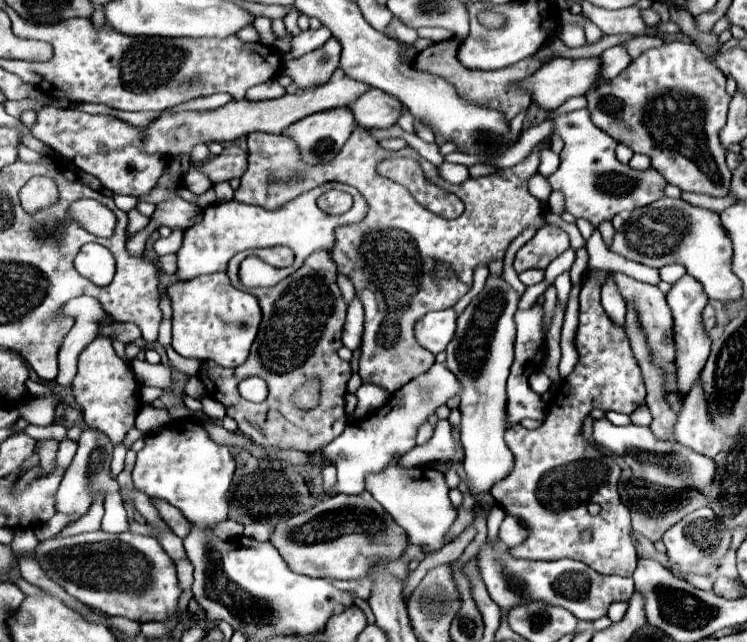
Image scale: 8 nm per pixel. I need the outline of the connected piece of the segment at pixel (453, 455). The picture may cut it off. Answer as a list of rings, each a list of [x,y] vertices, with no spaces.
[[[440,420],[434,426],[434,436],[430,438],[430,442],[424,446],[414,446],[406,456],[398,460],[398,464],[400,468],[416,468],[426,462],[440,462],[456,470],[462,458],[464,458],[462,444],[454,440],[448,420]]]

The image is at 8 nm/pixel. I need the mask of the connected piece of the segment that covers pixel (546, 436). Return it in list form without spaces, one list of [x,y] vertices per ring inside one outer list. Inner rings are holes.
[[[590,272],[588,274],[588,278],[582,282],[582,292],[580,292],[580,324],[578,324],[578,332],[576,332],[576,350],[578,350],[578,354],[580,354],[580,358],[578,358],[578,364],[574,366],[574,370],[572,370],[572,374],[562,382],[562,388],[560,388],[560,392],[564,394],[564,396],[556,396],[555,400],[550,404],[549,411],[546,416],[546,420],[544,420],[544,424],[540,426],[540,428],[536,428],[536,430],[524,430],[520,424],[516,424],[516,426],[512,426],[512,428],[508,428],[506,430],[506,434],[504,434],[504,438],[506,438],[506,444],[508,444],[508,448],[510,448],[510,452],[514,454],[514,468],[512,468],[512,472],[504,478],[504,480],[500,480],[500,482],[496,482],[494,484],[494,488],[490,490],[490,494],[494,496],[494,500],[510,514],[510,516],[514,516],[514,518],[518,518],[522,524],[526,524],[526,528],[530,530],[530,536],[526,538],[526,542],[524,544],[520,544],[520,546],[516,546],[516,548],[512,548],[510,552],[512,552],[512,556],[516,556],[516,558],[526,558],[526,560],[560,560],[560,558],[572,558],[572,560],[580,560],[580,562],[584,562],[584,564],[588,564],[592,570],[596,570],[598,574],[618,574],[618,576],[632,576],[632,572],[634,572],[634,568],[636,568],[636,550],[634,550],[634,546],[632,546],[632,542],[630,542],[630,530],[632,530],[632,526],[630,526],[630,512],[628,512],[628,508],[620,502],[620,494],[618,494],[618,478],[620,478],[620,466],[610,458],[610,456],[606,456],[606,454],[602,454],[596,446],[592,446],[580,432],[582,432],[582,422],[584,422],[584,418],[594,410],[594,408],[598,408],[598,410],[604,410],[604,412],[610,412],[610,410],[614,410],[614,412],[622,412],[622,414],[632,414],[636,408],[640,408],[640,406],[644,406],[644,402],[646,402],[646,388],[644,388],[644,382],[642,382],[642,374],[640,374],[640,368],[638,368],[638,364],[636,364],[636,358],[634,358],[634,354],[632,354],[632,350],[630,350],[630,340],[628,340],[628,336],[626,336],[626,332],[624,332],[624,326],[618,326],[616,322],[612,322],[610,318],[608,318],[608,314],[604,312],[604,308],[602,308],[602,304],[600,304],[600,282],[598,282],[598,276],[596,276],[596,272]],[[588,502],[596,502],[596,504],[600,504],[600,514],[596,514],[596,516],[590,516],[588,514],[588,510],[586,510],[586,506],[588,506]],[[584,532],[590,532],[592,534],[592,538],[590,538],[590,542],[584,542],[584,538],[582,538],[582,534]]]

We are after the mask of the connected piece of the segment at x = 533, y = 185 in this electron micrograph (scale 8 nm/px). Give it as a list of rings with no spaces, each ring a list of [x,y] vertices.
[[[536,174],[536,176],[530,178],[528,190],[530,190],[532,196],[538,198],[542,204],[548,202],[548,196],[550,196],[550,192],[552,192],[552,188],[548,188],[548,180],[546,180],[542,174]]]

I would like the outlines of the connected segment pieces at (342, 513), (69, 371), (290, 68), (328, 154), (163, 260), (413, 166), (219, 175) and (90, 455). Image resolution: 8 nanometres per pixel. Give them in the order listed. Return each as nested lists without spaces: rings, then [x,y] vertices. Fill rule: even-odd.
[[[370,492],[358,496],[334,494],[326,496],[308,512],[278,522],[272,530],[270,544],[278,548],[288,568],[296,574],[328,580],[358,580],[368,576],[376,556],[398,560],[406,546],[406,534]]]
[[[104,316],[100,324],[86,324],[86,322],[76,322],[74,328],[68,332],[68,336],[64,338],[60,352],[58,352],[58,376],[56,382],[60,386],[72,386],[72,380],[76,376],[76,362],[80,352],[96,338],[98,328],[102,324],[112,322],[110,316]]]
[[[330,38],[322,48],[292,62],[284,62],[282,70],[286,70],[286,76],[296,80],[298,88],[310,88],[328,80],[328,76],[338,68],[336,60],[340,60],[340,42]]]
[[[332,108],[332,110],[310,114],[298,122],[290,124],[284,130],[284,134],[298,144],[304,164],[328,164],[340,152],[340,148],[352,134],[354,126],[356,126],[356,120],[354,120],[352,112],[348,112],[348,108]]]
[[[176,254],[160,256],[160,258],[158,258],[158,266],[160,266],[162,272],[166,272],[166,274],[174,274],[174,272],[176,272]]]
[[[388,158],[382,160],[376,168],[380,176],[386,176],[398,184],[402,184],[424,208],[440,214],[444,218],[456,218],[464,212],[464,204],[456,194],[444,192],[440,186],[432,184],[420,164],[412,158]]]
[[[226,146],[220,156],[208,158],[200,170],[212,180],[212,184],[240,178],[246,170],[246,152],[242,152],[238,146]]]
[[[86,428],[80,434],[78,440],[78,452],[72,460],[72,464],[66,468],[58,494],[56,494],[56,510],[64,512],[64,514],[76,514],[76,516],[84,516],[92,504],[94,494],[98,492],[116,492],[118,490],[118,482],[116,478],[110,478],[110,460],[112,460],[112,450],[114,444],[108,440],[108,436],[104,436],[104,432],[94,430],[94,428]]]

